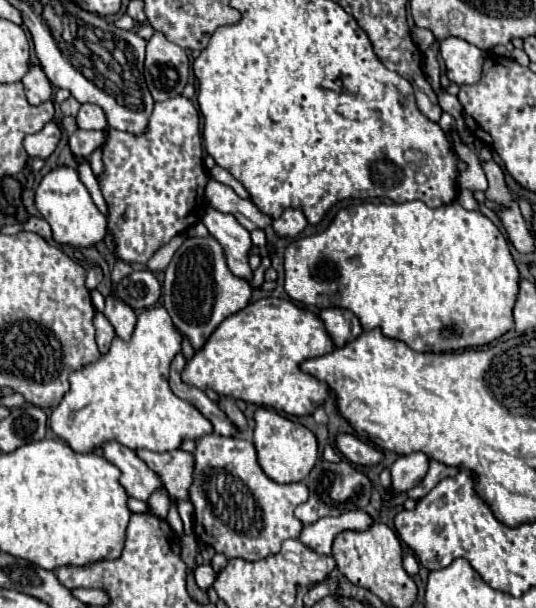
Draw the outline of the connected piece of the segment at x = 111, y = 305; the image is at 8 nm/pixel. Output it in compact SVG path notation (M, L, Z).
M107 298L105 300L105 310L103 314L107 316L107 320L113 324L115 328L115 334L121 338L121 340L129 340L131 334L133 334L133 328L137 324L137 316L135 312L131 310L131 306L115 300L115 298Z

